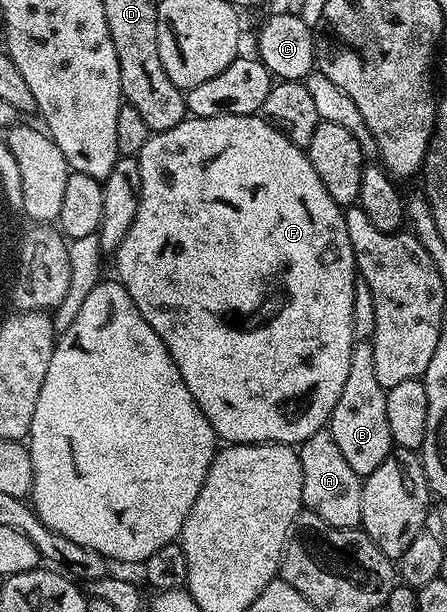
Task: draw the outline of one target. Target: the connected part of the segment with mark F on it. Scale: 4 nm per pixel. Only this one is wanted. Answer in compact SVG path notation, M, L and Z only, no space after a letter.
M257 114L247 116L211 116L210 118L186 117L180 122L176 130L150 133L147 144L143 144L140 154L136 155L139 164L139 176L141 177L141 195L139 196L139 212L135 212L135 220L127 232L127 236L117 245L115 257L117 257L117 274L122 286L127 288L131 300L139 308L143 320L155 328L155 332L163 340L163 344L169 349L171 360L175 360L175 368L183 376L183 384L187 384L187 392L195 396L203 416L211 424L211 428L217 433L218 439L225 444L244 444L246 442L275 442L278 444L300 444L315 436L321 430L326 429L329 417L333 414L335 404L339 404L339 396L343 396L343 388L347 384L347 372L351 368L351 356L353 355L353 288L359 275L353 261L353 249L351 240L347 237L347 224L345 223L345 210L331 200L327 188L323 188L323 180L319 180L315 168L311 168L311 160L308 153L302 147L297 146L283 131L278 130L272 122Z

